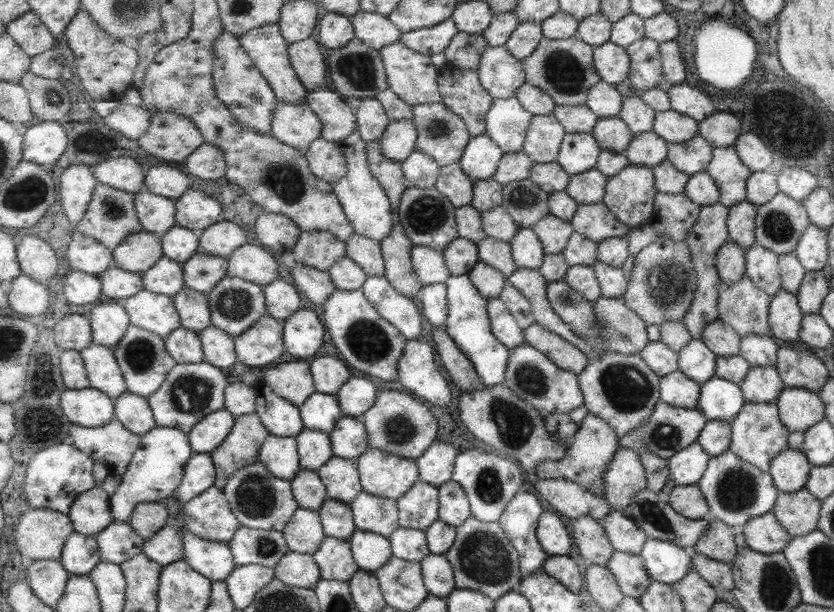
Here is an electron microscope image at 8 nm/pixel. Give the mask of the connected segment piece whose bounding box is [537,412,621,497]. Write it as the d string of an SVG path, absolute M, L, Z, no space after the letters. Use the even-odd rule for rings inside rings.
M591 414L583 418L579 431L575 434L574 441L568 448L568 454L559 462L545 462L539 466L537 476L543 478L568 478L578 482L592 494L601 495L605 492L604 474L609 472L616 453L620 450L620 436L615 428L611 427L604 418Z

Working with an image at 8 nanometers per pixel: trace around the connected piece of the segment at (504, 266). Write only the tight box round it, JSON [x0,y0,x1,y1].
[478,236,518,278]

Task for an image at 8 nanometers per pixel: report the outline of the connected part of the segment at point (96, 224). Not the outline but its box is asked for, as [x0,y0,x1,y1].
[76,183,144,249]

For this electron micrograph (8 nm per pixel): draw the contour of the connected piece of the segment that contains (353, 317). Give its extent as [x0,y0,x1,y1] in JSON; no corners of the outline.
[322,289,408,385]

